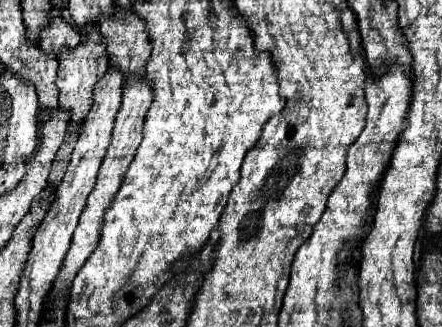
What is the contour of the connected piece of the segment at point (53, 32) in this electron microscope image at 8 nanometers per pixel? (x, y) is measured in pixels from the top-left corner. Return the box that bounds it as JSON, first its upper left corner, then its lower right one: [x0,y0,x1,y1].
[39,16,79,56]

